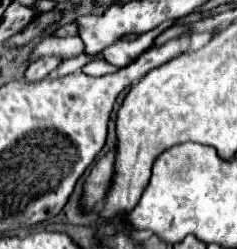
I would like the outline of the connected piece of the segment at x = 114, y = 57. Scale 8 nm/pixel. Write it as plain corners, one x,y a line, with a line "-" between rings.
167,21
167,23
163,23
159,29
153,29
153,31
149,31
149,33
143,33
143,35
139,35
137,39
133,39
133,41
117,41
115,45
111,45
111,47
107,47
107,49
103,49
101,53
97,53
97,55
87,55
87,59
103,59
103,61
107,61
107,63
111,63
111,65
115,65
115,67
125,67
125,65
129,65
133,59
137,59
147,47
151,47
151,41
161,33
161,31
165,31
169,25
171,25
173,21

